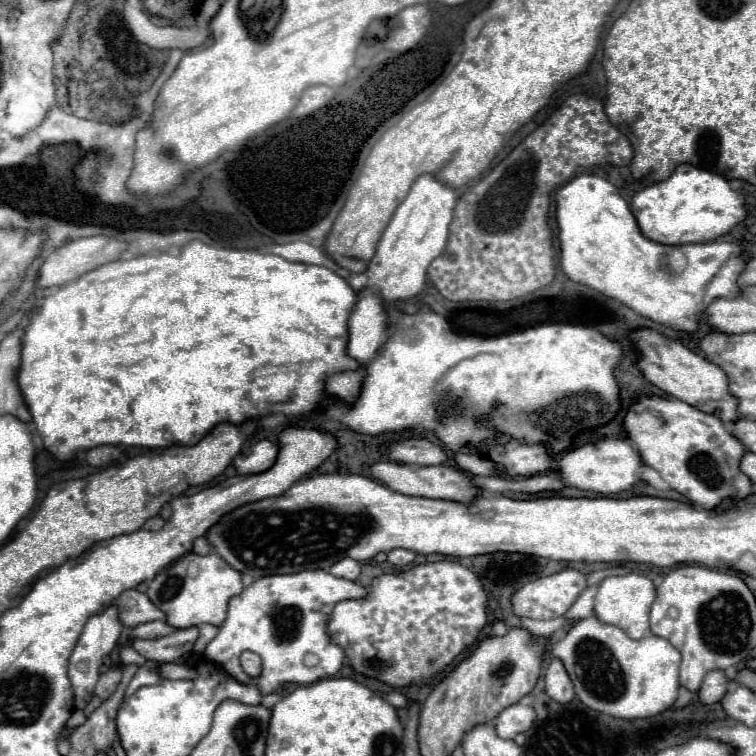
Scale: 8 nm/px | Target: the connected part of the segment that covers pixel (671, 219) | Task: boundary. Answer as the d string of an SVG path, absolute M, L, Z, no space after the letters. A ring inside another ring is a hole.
M680 164L668 180L640 190L628 204L642 234L660 244L712 242L746 218L746 200L730 188L730 180L692 164Z

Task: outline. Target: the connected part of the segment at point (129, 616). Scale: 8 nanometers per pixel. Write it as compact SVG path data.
M138 590L122 592L116 600L116 606L120 610L122 624L130 628L152 620L166 620L166 614L160 608L156 608L156 604L152 604L152 600L148 600L146 594Z

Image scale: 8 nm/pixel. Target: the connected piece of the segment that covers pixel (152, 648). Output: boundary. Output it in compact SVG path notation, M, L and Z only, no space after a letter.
M198 626L180 628L172 636L156 640L132 640L132 648L146 660L154 662L186 662L192 654L192 646L198 638Z

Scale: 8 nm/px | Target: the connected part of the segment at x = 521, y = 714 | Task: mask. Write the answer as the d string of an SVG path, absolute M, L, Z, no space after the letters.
M512 704L504 708L494 718L494 728L500 738L514 738L520 732L526 732L536 718L536 712L532 706L526 704Z

